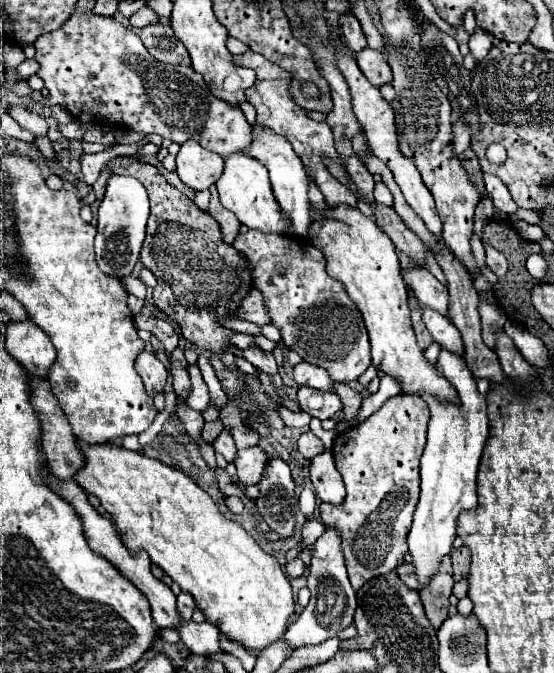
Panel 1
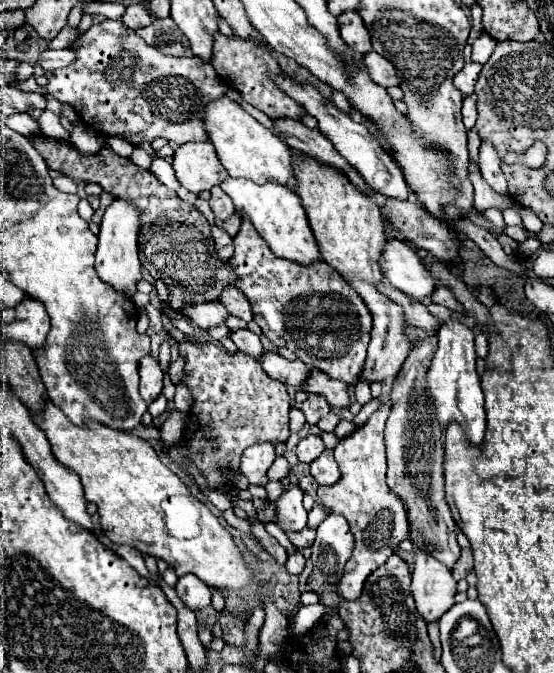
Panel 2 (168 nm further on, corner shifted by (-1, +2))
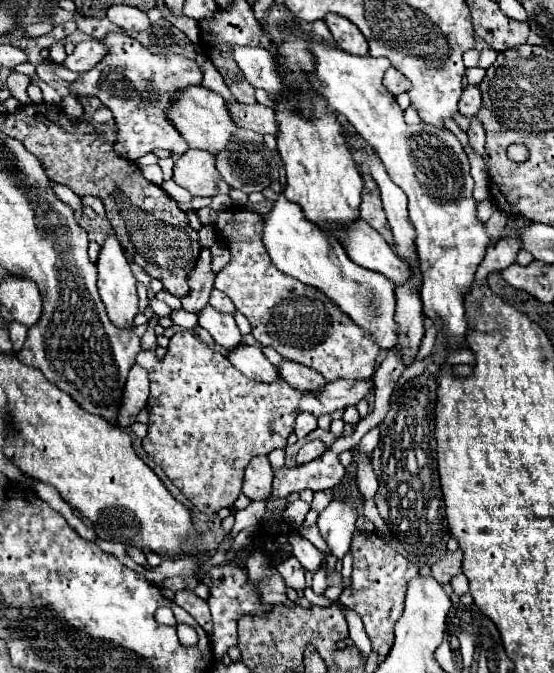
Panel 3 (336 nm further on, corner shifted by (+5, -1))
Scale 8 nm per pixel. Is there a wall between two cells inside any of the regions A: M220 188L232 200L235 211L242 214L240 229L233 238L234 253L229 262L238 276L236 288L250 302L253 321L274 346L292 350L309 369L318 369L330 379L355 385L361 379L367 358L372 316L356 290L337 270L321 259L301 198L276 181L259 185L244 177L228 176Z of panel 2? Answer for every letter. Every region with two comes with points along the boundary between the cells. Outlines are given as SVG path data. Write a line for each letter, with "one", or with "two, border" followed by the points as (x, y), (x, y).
A: two, border (242, 217), (251, 223), (279, 257), (304, 264), (320, 259)

